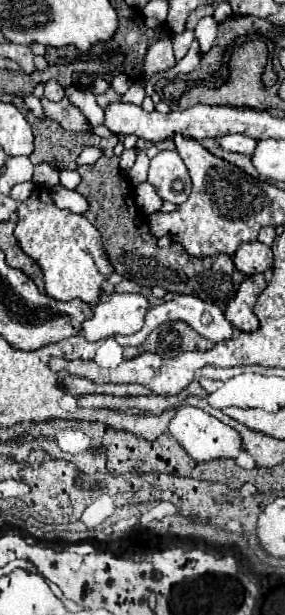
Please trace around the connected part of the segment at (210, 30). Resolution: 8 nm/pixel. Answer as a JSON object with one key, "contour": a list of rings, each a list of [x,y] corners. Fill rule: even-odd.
{"contour":[[[205,16],[205,18],[199,20],[199,24],[197,24],[197,28],[195,28],[195,38],[197,38],[199,44],[201,44],[201,52],[203,52],[203,54],[207,54],[207,52],[211,50],[213,40],[215,40],[215,36],[217,36],[217,26],[219,26],[219,24],[213,20],[213,16]]]}

